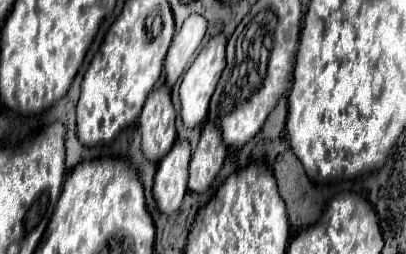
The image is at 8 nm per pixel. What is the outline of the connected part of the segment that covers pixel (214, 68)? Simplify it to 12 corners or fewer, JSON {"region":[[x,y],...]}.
{"region":[[225,34],[213,36],[183,76],[185,126],[207,118],[225,70]]}

